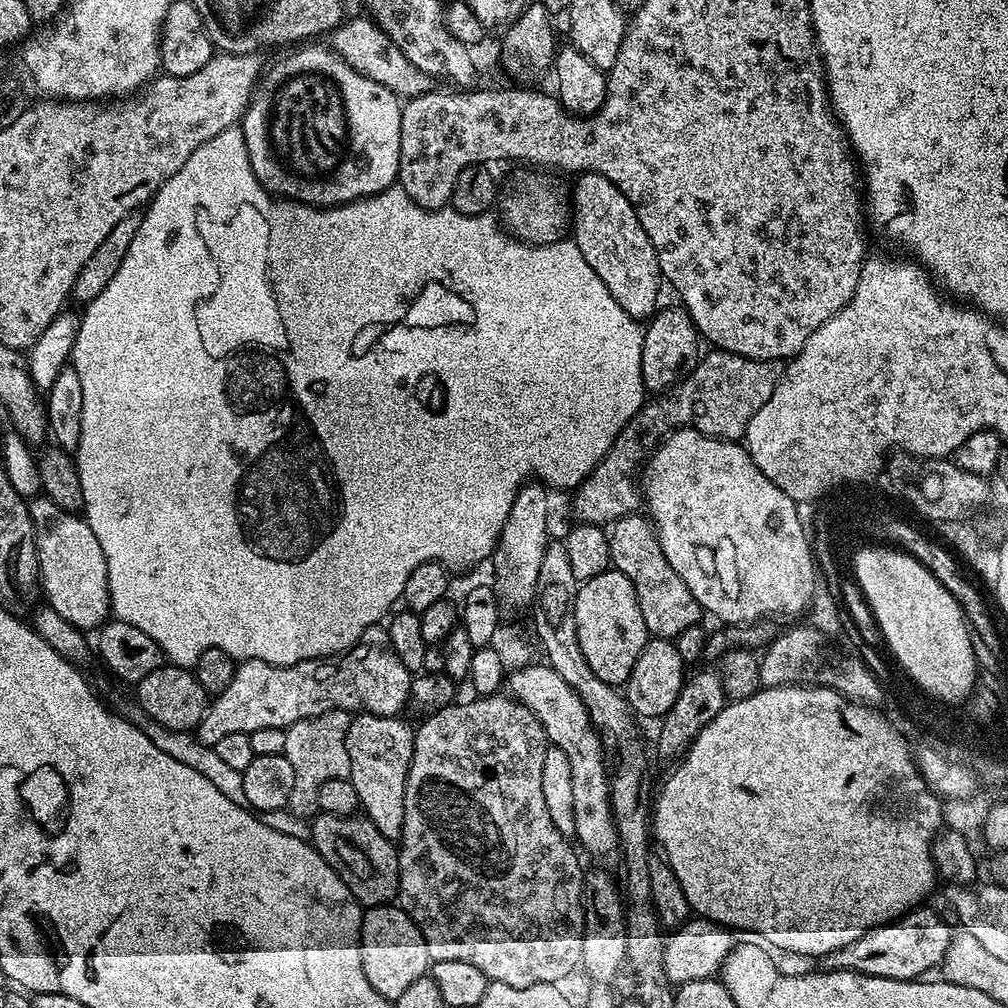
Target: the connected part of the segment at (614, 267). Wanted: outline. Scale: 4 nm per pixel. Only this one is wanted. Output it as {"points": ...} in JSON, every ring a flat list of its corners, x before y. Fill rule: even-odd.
{"points":[[580,188,580,200,572,196,570,204,572,208,578,204,580,208,592,208,592,216,580,216,580,220,572,216,570,220,570,232,578,250,582,250,582,258,586,258,590,270,606,282,606,290,610,290,614,302,618,302,626,314,638,321,647,321,657,311,656,299,660,296,662,277,654,242,650,242,646,230,642,230,642,222,632,220,633,212,628,212,631,203,624,204,616,192,604,196,604,192,596,192,596,188],[596,208,608,208,608,220,604,220,604,212,596,216],[612,208,620,208,624,216,612,220]]}

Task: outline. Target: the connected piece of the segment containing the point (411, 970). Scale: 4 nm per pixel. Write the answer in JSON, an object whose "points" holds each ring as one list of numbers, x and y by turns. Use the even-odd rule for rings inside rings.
{"points":[[399,906,369,907,360,922,358,943,362,954,362,974,366,974,366,982,370,982,378,994,393,1002,429,971,426,938,422,938,420,925,413,922]]}

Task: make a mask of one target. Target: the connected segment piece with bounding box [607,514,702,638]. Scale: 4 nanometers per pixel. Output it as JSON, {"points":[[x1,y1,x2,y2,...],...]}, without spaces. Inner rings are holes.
{"points":[[633,514,618,518,612,521,607,533,611,567,630,578,634,594,638,598,638,606,642,610,642,622,646,622,653,637,674,638,682,634,686,626,701,623,701,606,694,594,690,594,690,586,686,586,686,582,678,578,674,566,666,562,666,554,662,554,656,529,652,527,651,519,647,515]]}

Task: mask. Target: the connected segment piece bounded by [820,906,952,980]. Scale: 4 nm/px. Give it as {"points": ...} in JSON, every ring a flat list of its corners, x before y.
{"points":[[917,906,899,919,871,928,854,942,828,952,821,957,821,967,825,971,850,969,867,976,895,980,915,980,927,975,928,970,933,971,943,960,949,948,952,930,932,909,924,907]]}

